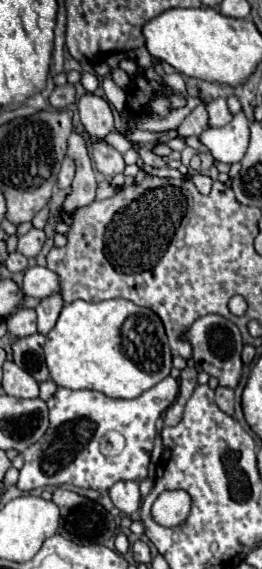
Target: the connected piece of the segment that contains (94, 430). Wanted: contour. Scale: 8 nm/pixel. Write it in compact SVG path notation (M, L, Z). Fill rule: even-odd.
M168 376L132 400L108 398L94 390L58 390L48 402L50 428L40 442L26 448L22 454L24 468L20 470L18 488L30 492L46 486L72 484L78 488L108 490L118 480L142 482L148 476L150 452L156 438L156 420L176 400L178 382ZM108 430L118 430L126 438L126 448L118 456L104 456L100 452L100 438Z

